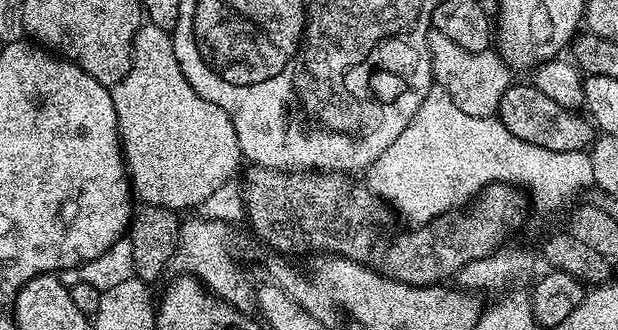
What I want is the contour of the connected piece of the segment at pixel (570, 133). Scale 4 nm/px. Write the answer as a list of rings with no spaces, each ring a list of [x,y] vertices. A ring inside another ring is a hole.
[[[527,82],[527,84],[512,83],[511,87],[505,90],[505,94],[501,94],[497,119],[507,127],[509,134],[517,134],[517,138],[521,138],[521,142],[527,142],[531,148],[542,148],[545,153],[579,154],[590,149],[597,139],[597,129],[586,115],[576,114],[572,109],[553,102],[553,98],[541,94],[541,90],[537,90],[534,83],[531,82]]]

